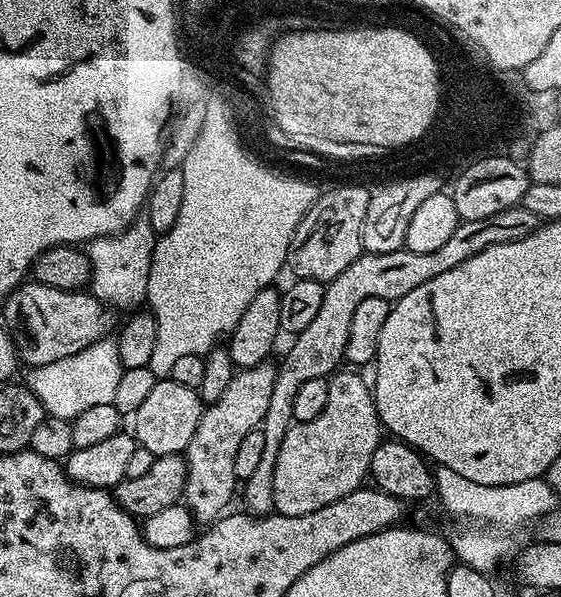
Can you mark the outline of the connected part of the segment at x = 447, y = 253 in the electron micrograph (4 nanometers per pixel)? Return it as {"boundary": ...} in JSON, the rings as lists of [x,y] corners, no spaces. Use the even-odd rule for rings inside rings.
{"boundary":[[[520,206],[508,208],[499,214],[491,214],[491,218],[462,220],[455,226],[455,234],[451,234],[451,238],[447,238],[444,246],[430,250],[427,254],[415,254],[407,247],[395,250],[391,254],[362,251],[361,256],[355,258],[355,262],[351,262],[351,266],[347,266],[347,270],[343,270],[343,274],[339,274],[339,278],[328,281],[325,284],[323,303],[319,305],[319,311],[315,314],[314,320],[304,330],[292,337],[293,345],[286,350],[281,364],[276,365],[277,377],[275,378],[275,386],[271,386],[271,403],[267,405],[267,414],[259,429],[263,434],[263,455],[258,468],[252,472],[251,478],[243,481],[246,504],[244,507],[254,516],[268,516],[274,511],[275,462],[279,458],[279,446],[283,446],[283,438],[295,422],[293,418],[295,394],[306,382],[311,382],[311,378],[328,377],[342,367],[347,350],[347,334],[351,334],[351,318],[354,316],[355,306],[359,306],[359,302],[364,302],[367,298],[383,298],[390,302],[396,302],[403,294],[411,294],[411,290],[423,286],[423,282],[431,282],[431,278],[444,274],[446,270],[455,270],[455,266],[459,266],[459,262],[467,262],[467,258],[475,258],[475,254],[479,254],[479,250],[487,250],[487,246],[495,246],[503,242],[515,242],[519,238],[531,234],[537,227],[539,227],[539,218],[535,214],[531,214],[531,210]]]}

